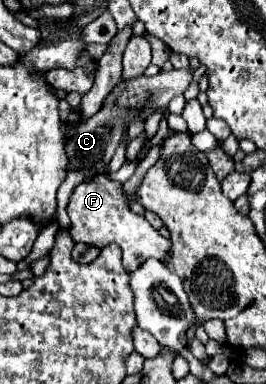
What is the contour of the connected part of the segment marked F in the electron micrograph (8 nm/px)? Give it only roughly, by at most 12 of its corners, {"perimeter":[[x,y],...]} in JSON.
{"perimeter":[[96,175],[68,201],[76,243],[122,249],[126,271],[164,261],[170,241]]}

